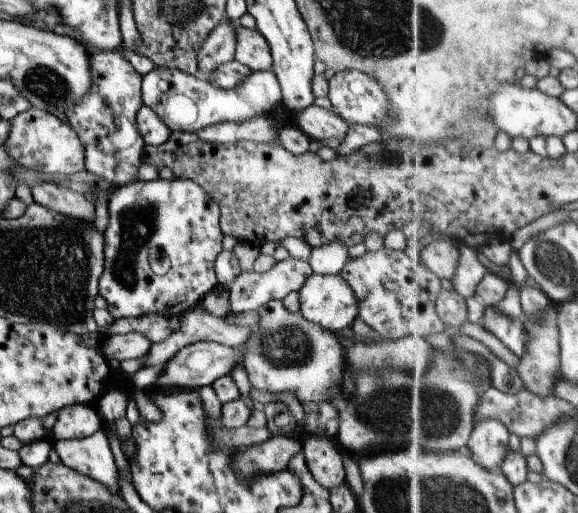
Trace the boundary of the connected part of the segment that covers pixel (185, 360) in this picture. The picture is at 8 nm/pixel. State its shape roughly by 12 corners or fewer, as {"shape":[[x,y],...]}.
{"shape":[[197,342],[165,365],[157,389],[212,386],[245,361],[246,345]]}

